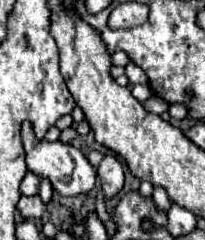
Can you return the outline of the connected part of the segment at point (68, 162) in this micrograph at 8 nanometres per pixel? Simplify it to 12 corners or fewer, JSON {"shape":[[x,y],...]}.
{"shape":[[22,123],[26,163],[64,197],[86,195],[96,169],[72,145],[36,141]]}

